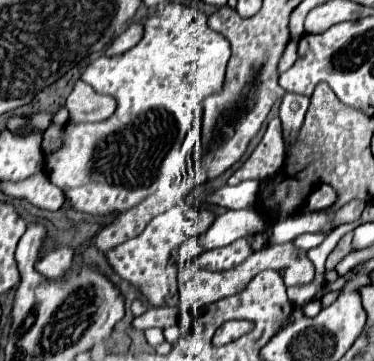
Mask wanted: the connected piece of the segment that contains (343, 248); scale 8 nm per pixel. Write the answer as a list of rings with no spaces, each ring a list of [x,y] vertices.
[[[346,233],[342,239],[340,239],[340,243],[336,245],[336,249],[328,255],[328,259],[326,259],[326,269],[334,269],[348,253],[352,253],[354,249],[352,249],[352,233]]]

